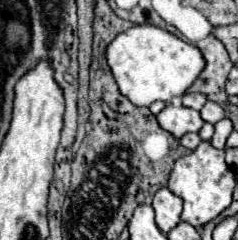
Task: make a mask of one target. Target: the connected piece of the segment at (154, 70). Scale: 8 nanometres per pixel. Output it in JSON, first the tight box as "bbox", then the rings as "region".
{"bbox":[107,24,205,106],"region":[[[151,24],[121,32],[107,48],[107,62],[121,94],[135,106],[151,106],[157,100],[169,102],[175,96],[183,96],[205,68],[205,58],[197,46]]]}

